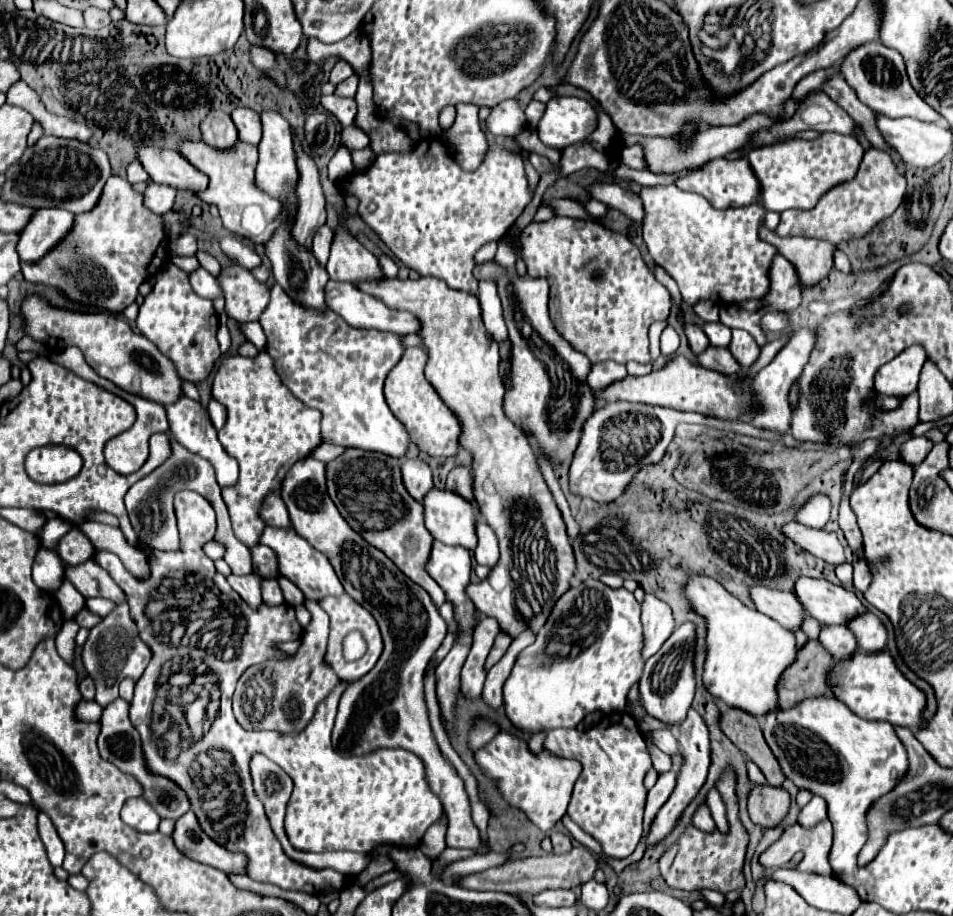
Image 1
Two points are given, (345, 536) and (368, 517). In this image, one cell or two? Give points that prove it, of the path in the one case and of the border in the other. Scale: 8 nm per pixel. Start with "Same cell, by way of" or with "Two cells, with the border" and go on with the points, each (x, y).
Two cells, with the border (328, 480), (329, 495), (337, 506), (339, 513), (351, 526), (351, 529), (359, 533), (369, 545), (373, 545), (373, 547), (382, 551), (396, 566)

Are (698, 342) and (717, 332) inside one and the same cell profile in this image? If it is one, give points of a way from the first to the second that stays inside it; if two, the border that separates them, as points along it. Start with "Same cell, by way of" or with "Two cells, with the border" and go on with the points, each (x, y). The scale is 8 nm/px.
Two cells, with the border (703, 328), (705, 335), (707, 335), (707, 337), (709, 338), (710, 346)

